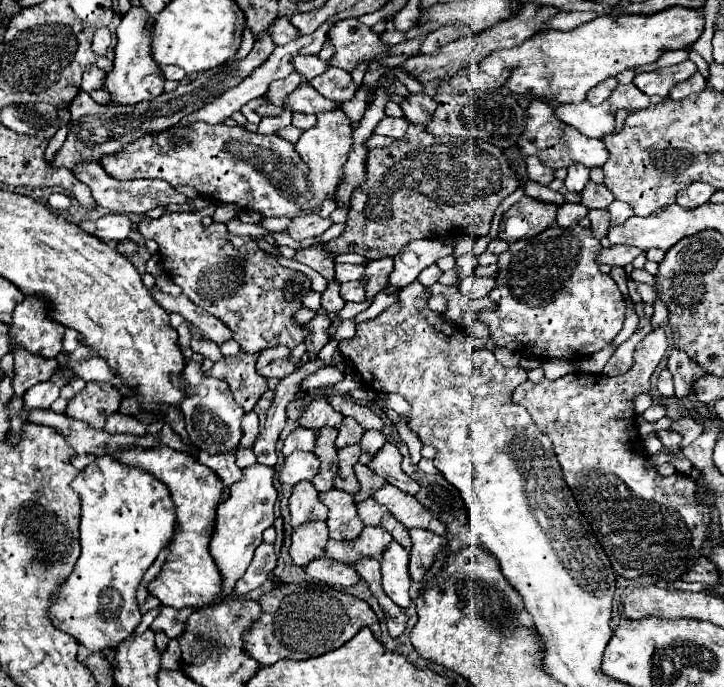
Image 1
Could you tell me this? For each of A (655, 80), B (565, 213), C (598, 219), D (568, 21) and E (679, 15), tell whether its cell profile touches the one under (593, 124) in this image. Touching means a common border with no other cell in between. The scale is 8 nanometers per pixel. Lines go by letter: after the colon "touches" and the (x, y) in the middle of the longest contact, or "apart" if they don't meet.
A: apart
B: apart
C: apart
D: apart
E: touches (573, 103)

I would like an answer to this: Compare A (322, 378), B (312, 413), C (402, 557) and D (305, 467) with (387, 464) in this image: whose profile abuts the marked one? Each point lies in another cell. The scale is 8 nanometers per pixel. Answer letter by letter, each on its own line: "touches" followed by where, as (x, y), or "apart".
A: apart
B: apart
C: apart
D: apart

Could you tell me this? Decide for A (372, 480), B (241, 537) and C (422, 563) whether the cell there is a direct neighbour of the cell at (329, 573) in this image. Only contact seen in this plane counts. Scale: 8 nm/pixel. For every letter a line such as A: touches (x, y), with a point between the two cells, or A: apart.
A: apart
B: apart
C: apart

